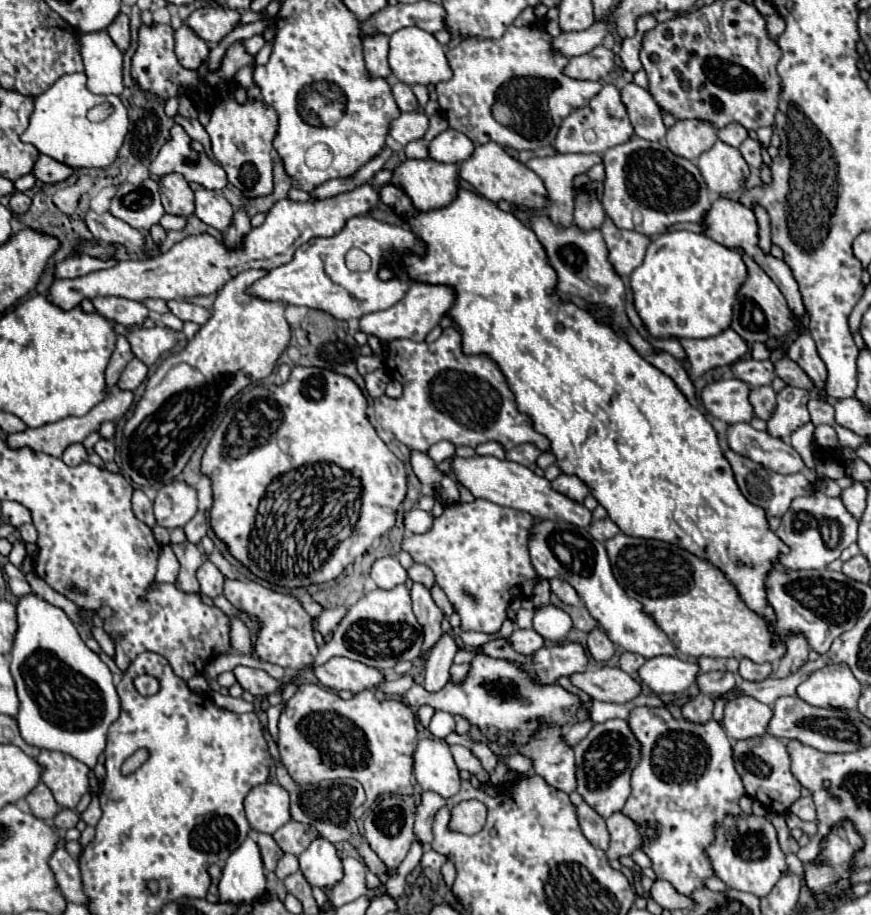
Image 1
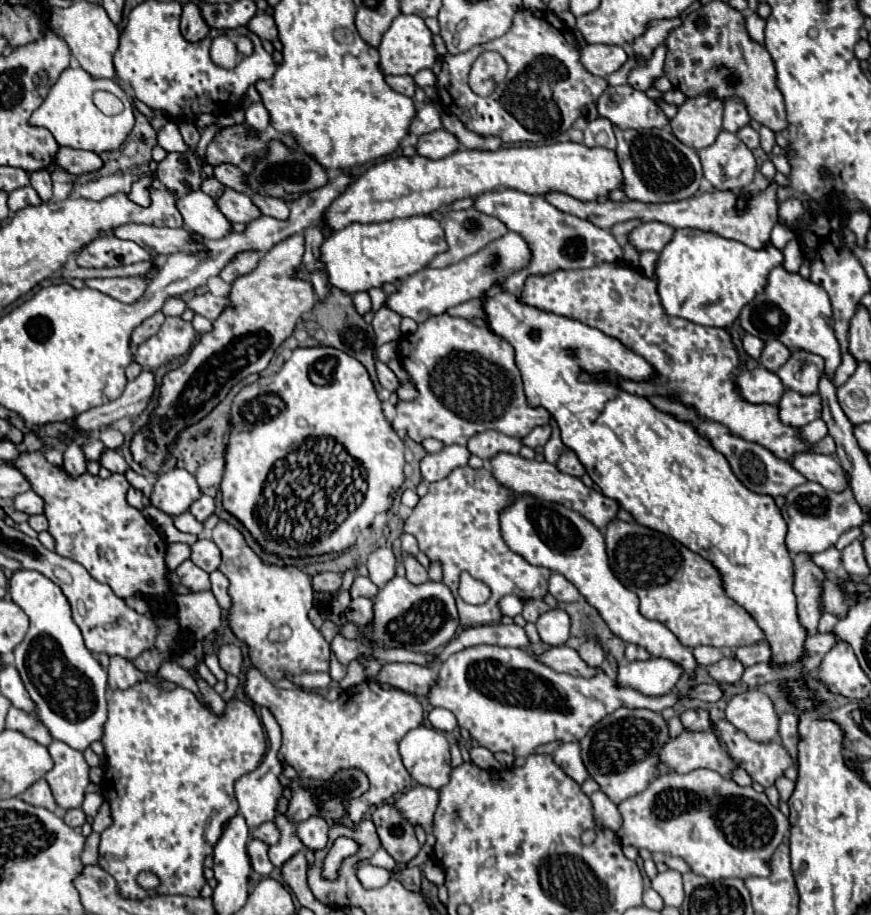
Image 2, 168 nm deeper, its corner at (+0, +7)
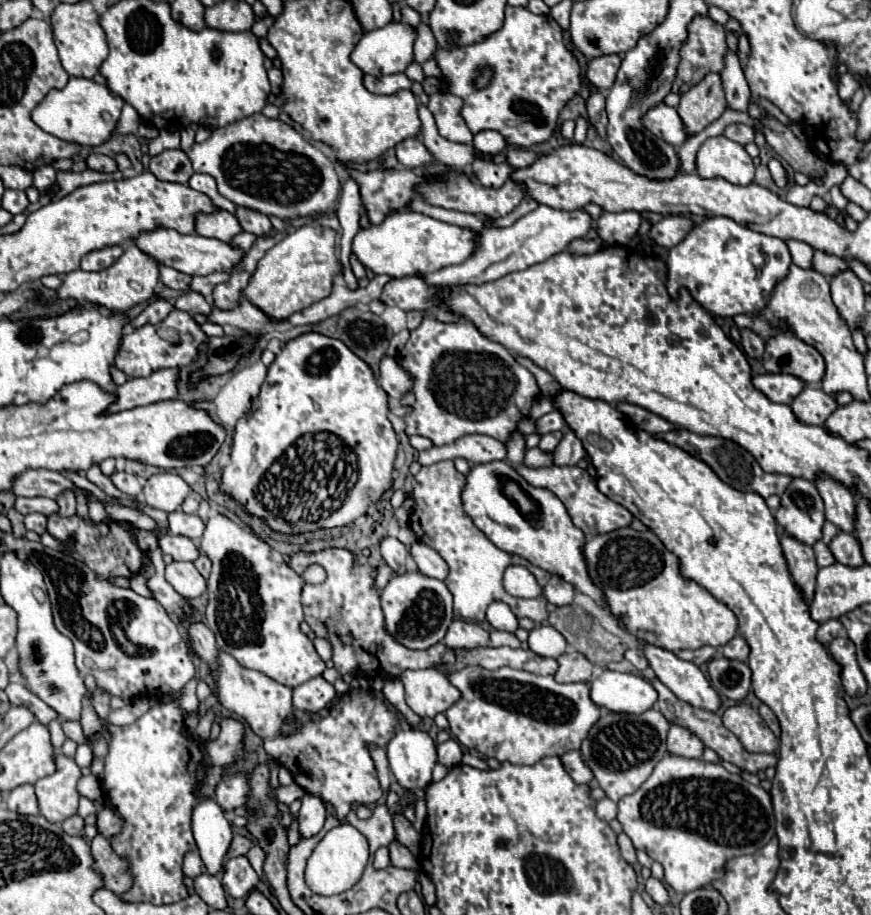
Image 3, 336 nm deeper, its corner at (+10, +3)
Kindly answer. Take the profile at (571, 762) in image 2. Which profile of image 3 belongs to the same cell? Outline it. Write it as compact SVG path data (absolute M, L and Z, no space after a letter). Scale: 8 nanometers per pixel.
M568 751L566 755L560 755L560 759L562 759L562 765L566 767L568 775L570 775L576 783L582 783L582 785L592 783L594 775L592 775L592 771L584 765L584 761L582 761L582 757L580 757L580 751Z

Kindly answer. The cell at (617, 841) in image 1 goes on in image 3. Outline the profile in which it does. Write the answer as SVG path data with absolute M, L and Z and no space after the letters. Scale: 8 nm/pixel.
M666 753L654 767L644 785L618 801L618 821L636 849L646 851L654 861L664 865L664 881L678 893L688 893L718 879L726 871L726 863L740 855L752 855L774 837L774 811L770 795L756 785L750 785L740 775L728 773L722 765L712 765L700 759L686 759Z

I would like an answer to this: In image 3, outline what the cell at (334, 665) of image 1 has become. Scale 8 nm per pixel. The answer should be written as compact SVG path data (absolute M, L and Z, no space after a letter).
M408 669L398 679L406 689L408 707L420 717L432 719L436 713L444 713L460 699L460 691L452 687L446 675L436 669Z

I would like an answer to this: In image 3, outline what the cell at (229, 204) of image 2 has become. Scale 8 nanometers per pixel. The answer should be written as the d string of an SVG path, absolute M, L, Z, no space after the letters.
M236 207L234 217L238 219L238 223L244 231L250 231L256 235L274 235L274 229L272 229L268 217L258 211L250 211L248 207Z

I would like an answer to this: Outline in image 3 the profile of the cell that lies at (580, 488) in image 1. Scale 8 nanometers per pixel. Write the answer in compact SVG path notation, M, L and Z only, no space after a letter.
M568 431L564 435L564 439L560 441L560 445L554 449L554 465L574 467L584 455L586 455L586 451L584 451L582 443L576 439L576 435L572 431Z

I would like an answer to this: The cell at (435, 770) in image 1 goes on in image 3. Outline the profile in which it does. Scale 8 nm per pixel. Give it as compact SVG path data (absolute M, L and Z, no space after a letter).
M398 731L388 747L390 771L404 789L424 789L432 781L432 769L438 761L436 743L426 731Z

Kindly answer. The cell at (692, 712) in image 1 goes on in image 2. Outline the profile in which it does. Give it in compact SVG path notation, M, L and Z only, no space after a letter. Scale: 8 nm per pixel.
M688 709L680 715L680 721L688 731L708 731L712 727L712 721L706 709Z

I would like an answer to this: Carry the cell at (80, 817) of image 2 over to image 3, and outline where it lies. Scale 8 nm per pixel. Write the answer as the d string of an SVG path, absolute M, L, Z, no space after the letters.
M72 815L72 817L68 817L68 819L62 823L62 829L64 829L68 835L82 835L84 819L82 819L80 815Z

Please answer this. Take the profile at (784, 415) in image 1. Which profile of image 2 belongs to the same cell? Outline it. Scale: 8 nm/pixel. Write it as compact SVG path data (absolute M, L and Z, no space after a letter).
M798 349L776 373L788 389L800 391L802 395L810 395L818 391L820 377L824 375L824 359L810 351Z

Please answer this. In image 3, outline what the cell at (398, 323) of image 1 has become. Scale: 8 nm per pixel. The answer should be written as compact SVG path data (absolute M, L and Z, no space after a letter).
M412 199L410 209L416 211L416 213L430 215L430 217L434 217L438 221L472 228L481 232L480 245L476 247L476 251L464 263L450 265L450 267L444 267L444 269L438 269L438 271L426 275L426 283L430 283L430 287L434 287L440 293L442 301L446 299L446 293L448 293L450 287L490 283L490 281L502 279L504 275L508 275L512 271L522 271L522 269L528 269L530 265L542 263L548 257L564 251L566 245L572 239L584 237L588 233L588 229L590 229L590 215L584 213L582 209L560 211L560 209L554 209L554 207L548 207L548 205L538 205L536 211L532 211L526 217L518 219L514 225L502 227L502 229L486 229L483 221L475 215L448 211L448 209L442 209L442 207L428 205L424 199Z

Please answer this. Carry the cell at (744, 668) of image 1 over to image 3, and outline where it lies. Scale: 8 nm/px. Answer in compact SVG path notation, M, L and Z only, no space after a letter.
M736 635L732 641L728 641L722 647L722 655L726 659L738 659L738 661L746 663L748 661L748 655L750 655L750 645L746 643L746 639L742 635Z

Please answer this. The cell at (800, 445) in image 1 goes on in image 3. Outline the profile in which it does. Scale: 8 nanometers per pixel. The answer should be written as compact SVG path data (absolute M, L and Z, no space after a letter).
M806 385L800 391L800 395L792 399L790 407L800 423L822 425L826 421L826 417L836 411L838 403L834 401L832 395L824 393L822 389L814 389L814 387Z

